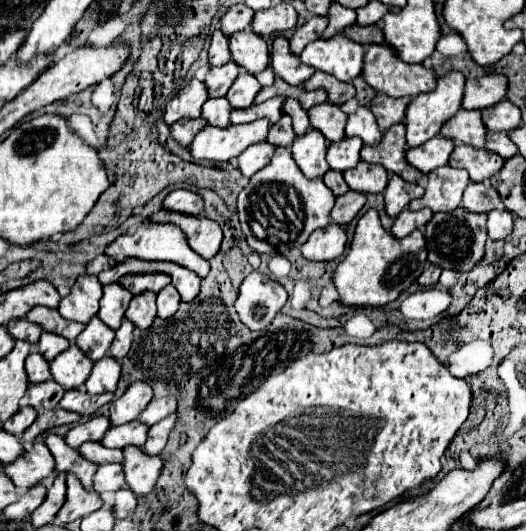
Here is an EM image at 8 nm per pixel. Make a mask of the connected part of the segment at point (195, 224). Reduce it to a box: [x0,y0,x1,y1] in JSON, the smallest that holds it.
[147,210,223,260]

